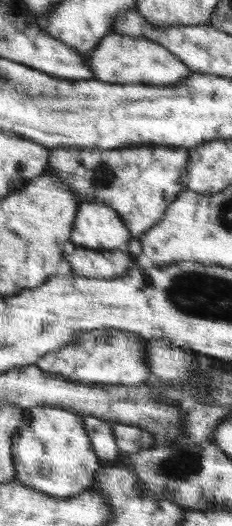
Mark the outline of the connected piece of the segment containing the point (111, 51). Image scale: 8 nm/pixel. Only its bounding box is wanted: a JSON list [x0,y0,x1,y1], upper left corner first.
[87,32,193,86]

